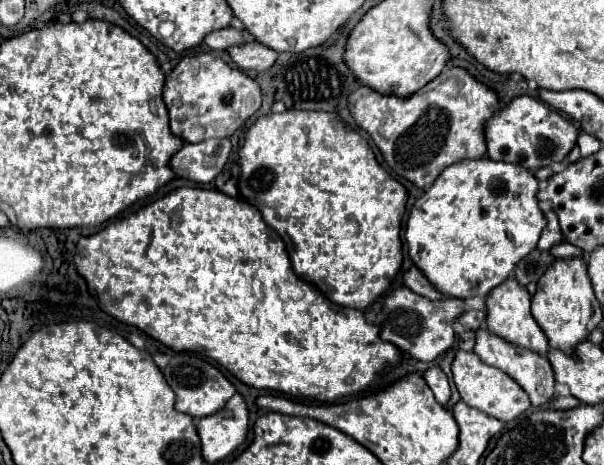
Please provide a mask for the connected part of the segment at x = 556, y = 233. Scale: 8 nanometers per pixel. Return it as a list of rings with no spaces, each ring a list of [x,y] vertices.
[[[543,201],[539,207],[541,207],[541,211],[547,217],[547,227],[541,233],[541,239],[539,239],[537,249],[549,251],[551,247],[563,243],[565,241],[565,235],[561,233],[561,227],[559,227],[559,221],[557,221],[557,213],[553,213],[553,207],[549,205],[549,201]]]

